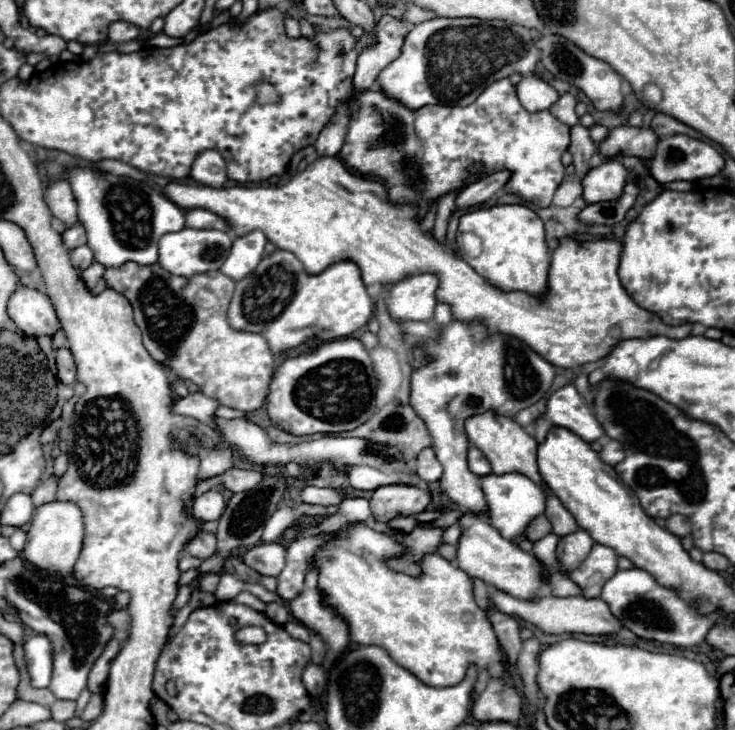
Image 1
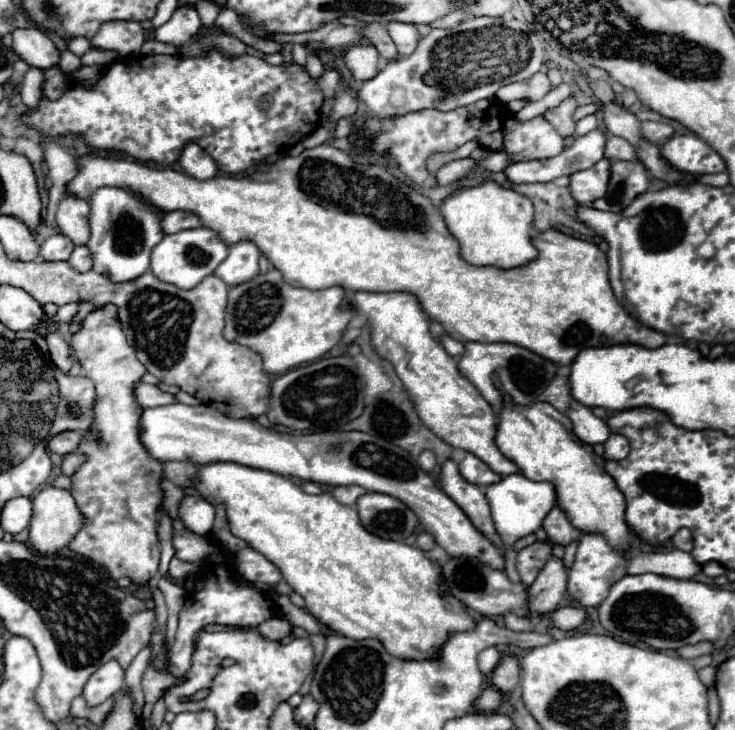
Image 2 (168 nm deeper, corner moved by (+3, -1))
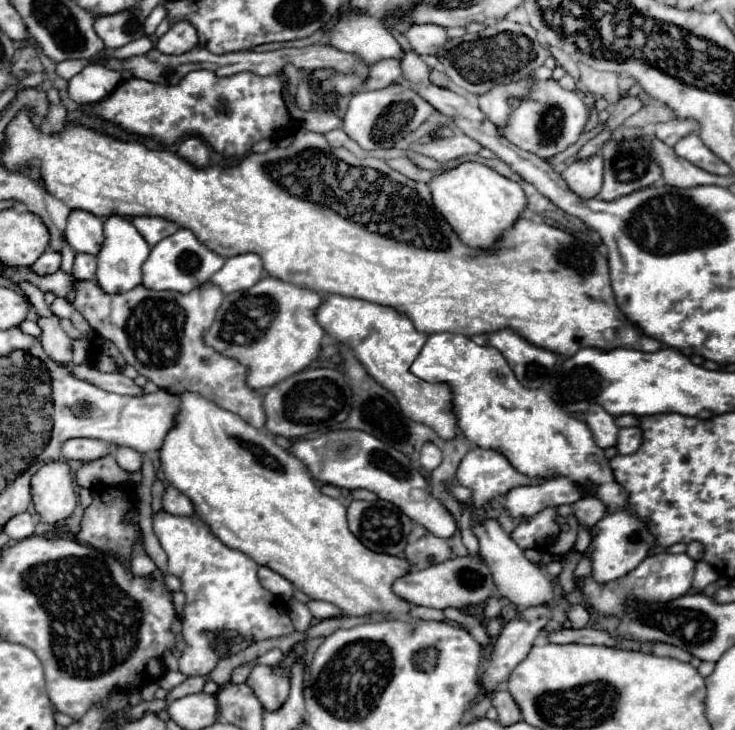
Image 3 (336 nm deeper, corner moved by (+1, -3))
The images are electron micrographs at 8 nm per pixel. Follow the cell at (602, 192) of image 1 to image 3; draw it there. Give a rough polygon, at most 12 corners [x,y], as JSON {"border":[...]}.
{"border":[[603,158],[571,162],[561,176],[577,196],[595,198]]}

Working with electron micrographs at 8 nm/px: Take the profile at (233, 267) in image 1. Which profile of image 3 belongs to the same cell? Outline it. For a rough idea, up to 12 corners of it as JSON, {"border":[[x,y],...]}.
{"border":[[239,254],[211,276],[225,294],[261,280],[261,258]]}

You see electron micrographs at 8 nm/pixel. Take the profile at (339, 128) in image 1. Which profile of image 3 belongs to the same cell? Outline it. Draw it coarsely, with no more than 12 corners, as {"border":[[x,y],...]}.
{"border":[[413,24],[405,38],[419,56],[445,44],[441,26]]}

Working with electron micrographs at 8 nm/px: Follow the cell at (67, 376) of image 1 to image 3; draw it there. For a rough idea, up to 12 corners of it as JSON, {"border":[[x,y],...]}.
{"border":[[57,316],[39,318],[43,350],[59,364],[71,362],[71,338]]}

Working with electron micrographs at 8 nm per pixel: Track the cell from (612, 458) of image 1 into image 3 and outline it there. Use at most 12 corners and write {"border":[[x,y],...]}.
{"border":[[621,428],[617,452],[633,454],[641,446],[641,430]]}

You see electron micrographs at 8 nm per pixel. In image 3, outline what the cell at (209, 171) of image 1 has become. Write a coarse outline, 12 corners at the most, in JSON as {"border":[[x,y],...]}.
{"border":[[197,136],[181,140],[177,154],[197,168],[209,166],[209,148]]}

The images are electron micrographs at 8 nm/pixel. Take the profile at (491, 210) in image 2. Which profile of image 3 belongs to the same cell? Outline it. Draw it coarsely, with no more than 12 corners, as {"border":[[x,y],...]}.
{"border":[[479,162],[429,182],[461,242],[489,252],[527,208],[517,182]]}

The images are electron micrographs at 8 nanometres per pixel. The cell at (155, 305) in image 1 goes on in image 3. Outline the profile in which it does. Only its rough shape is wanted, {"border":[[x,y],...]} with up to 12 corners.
{"border":[[3,264],[71,306],[141,376],[265,426],[249,368],[205,342],[225,294],[135,286]]}

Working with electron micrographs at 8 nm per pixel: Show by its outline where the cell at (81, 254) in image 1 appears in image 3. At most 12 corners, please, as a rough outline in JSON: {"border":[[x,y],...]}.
{"border":[[75,254],[73,276],[77,280],[95,278],[95,256]]}

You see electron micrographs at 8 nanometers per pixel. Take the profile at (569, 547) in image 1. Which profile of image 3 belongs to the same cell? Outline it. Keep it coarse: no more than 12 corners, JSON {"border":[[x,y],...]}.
{"border":[[551,606],[521,610],[503,626],[485,690],[497,688],[529,654],[551,620]]}

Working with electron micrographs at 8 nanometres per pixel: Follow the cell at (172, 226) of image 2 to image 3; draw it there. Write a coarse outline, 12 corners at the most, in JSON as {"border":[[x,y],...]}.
{"border":[[133,218],[149,246],[181,228],[165,218]]}

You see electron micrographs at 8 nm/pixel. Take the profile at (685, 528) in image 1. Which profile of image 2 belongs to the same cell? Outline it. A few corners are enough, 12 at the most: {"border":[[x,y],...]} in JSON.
{"border":[[681,528],[673,538],[673,546],[683,552],[693,550],[693,538],[687,528]]}

